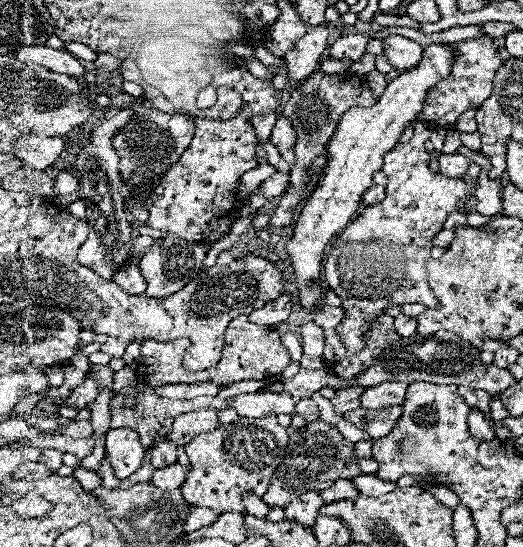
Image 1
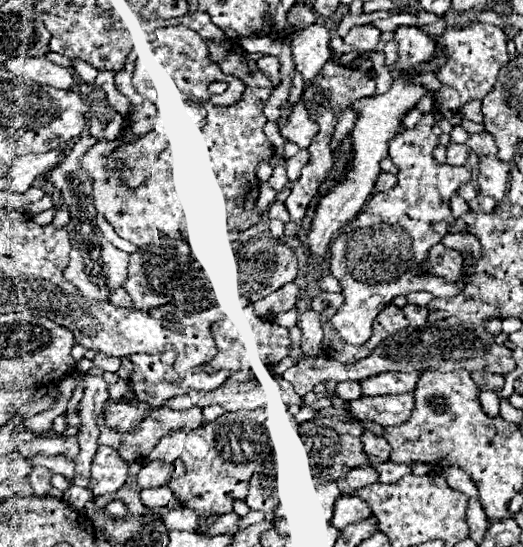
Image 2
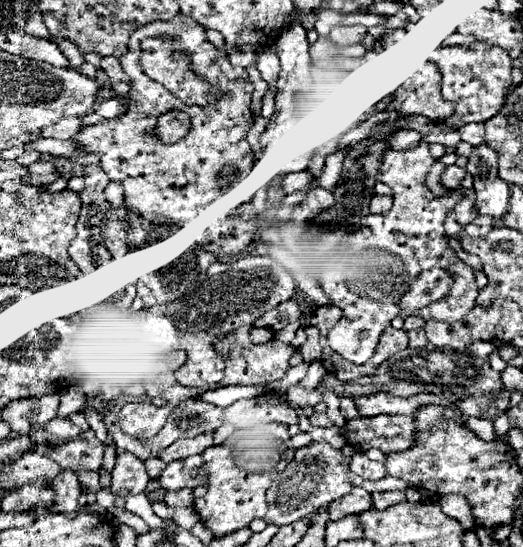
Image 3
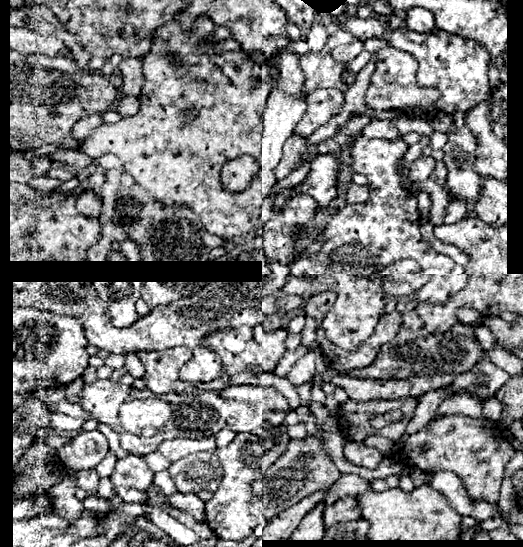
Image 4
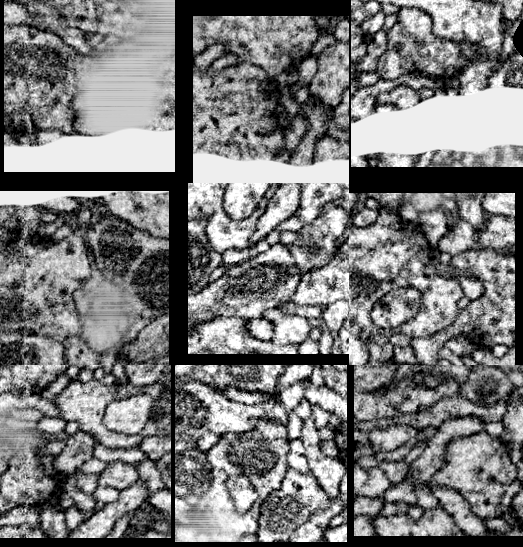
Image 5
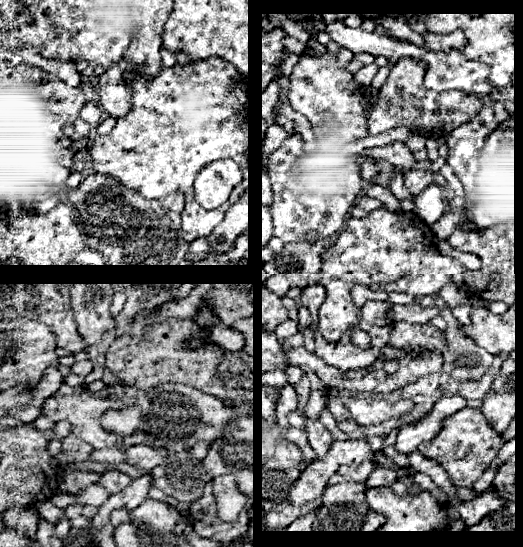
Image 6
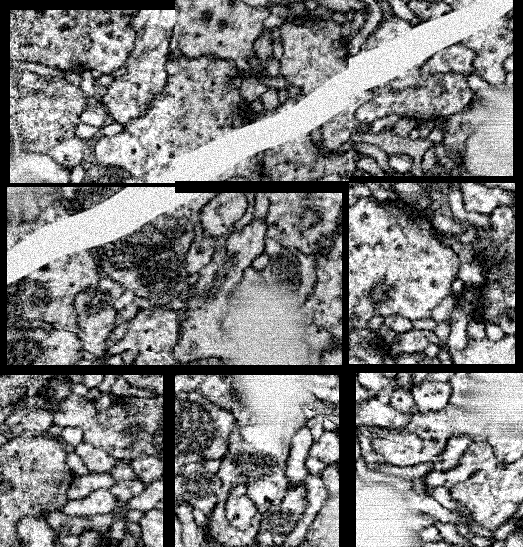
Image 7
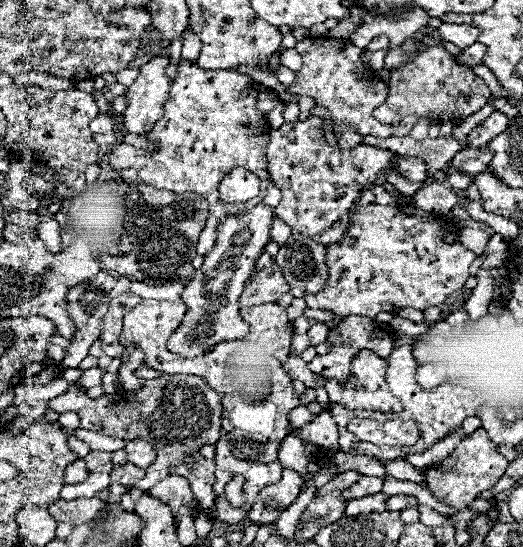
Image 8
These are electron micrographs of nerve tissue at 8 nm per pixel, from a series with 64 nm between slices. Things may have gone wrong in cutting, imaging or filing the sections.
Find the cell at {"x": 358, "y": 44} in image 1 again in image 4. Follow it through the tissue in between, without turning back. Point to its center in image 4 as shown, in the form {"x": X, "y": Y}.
{"x": 344, "y": 54}

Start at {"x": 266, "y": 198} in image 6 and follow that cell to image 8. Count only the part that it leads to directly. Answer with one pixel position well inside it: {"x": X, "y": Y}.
{"x": 274, "y": 195}

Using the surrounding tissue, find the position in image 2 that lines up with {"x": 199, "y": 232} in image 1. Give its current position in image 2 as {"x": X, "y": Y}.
{"x": 180, "y": 229}

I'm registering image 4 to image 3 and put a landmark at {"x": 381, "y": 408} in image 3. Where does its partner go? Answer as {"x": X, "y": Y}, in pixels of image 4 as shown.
{"x": 375, "y": 392}

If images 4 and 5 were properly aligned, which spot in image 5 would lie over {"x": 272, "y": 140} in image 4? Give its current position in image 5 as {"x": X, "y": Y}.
{"x": 306, "y": 142}

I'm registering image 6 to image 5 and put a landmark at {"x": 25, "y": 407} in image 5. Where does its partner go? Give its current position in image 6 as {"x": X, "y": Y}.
{"x": 18, "y": 405}

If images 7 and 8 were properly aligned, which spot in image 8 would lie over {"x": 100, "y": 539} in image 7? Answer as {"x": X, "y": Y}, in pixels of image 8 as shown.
{"x": 98, "y": 522}

